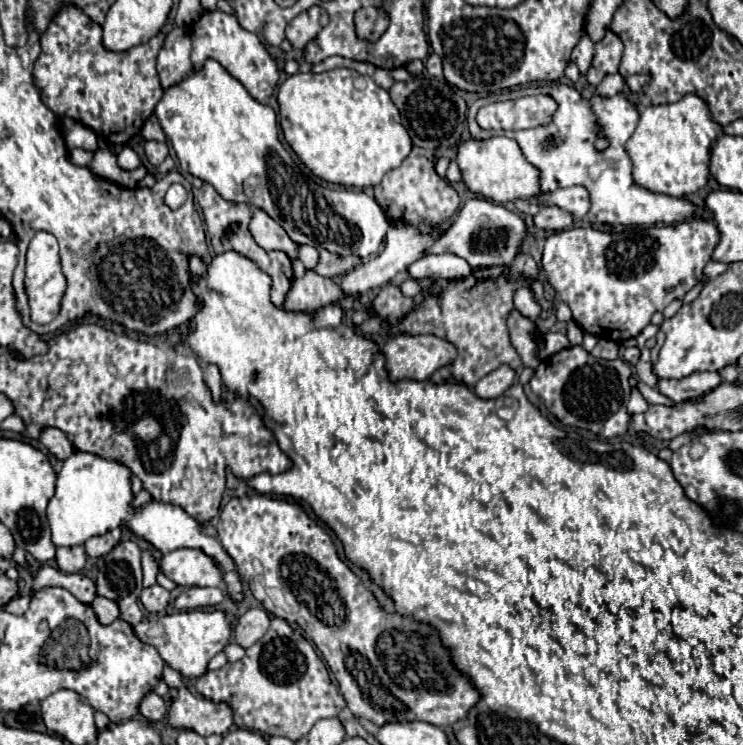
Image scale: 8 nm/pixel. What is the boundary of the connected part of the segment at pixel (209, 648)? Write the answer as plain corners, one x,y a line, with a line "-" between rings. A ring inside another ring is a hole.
191,610
191,612
175,612
165,614
155,620
143,620
135,628
135,634
141,642
151,644
159,656
165,660
165,664
173,670
177,670
183,678
199,678
207,672
209,660
219,654
227,642
231,640
231,630
227,624
227,618
219,610

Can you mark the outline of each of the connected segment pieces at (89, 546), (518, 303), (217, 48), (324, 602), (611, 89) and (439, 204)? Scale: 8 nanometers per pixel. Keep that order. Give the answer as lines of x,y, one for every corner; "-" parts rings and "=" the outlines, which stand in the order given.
117,528
115,532
107,532
103,536
95,536
95,538
87,540
85,542
85,552
91,558
101,558
101,556
109,554
119,544
119,540
121,540
121,530
=
521,286
519,290
515,290
513,302
515,302
515,308
517,308
523,316
527,316
527,318
531,318
531,320
537,320
537,318
539,318
541,306
539,306
539,302
535,300
535,294
533,294
533,290
531,290
529,286
=
221,10
203,12
201,18
189,28
189,36
193,40
193,52
191,52
193,68
199,68
199,64
203,64
203,60
213,58
233,78
237,78
253,98
257,98
261,104
267,104
267,100
275,92
275,86
279,80
277,62
267,52
267,48
263,46
263,42
259,40
257,34
239,26
235,14
225,14
=
261,494
231,498
221,510
217,538
233,558
241,578
251,588
253,596
263,604
263,608
271,616
283,618
291,626
301,628
305,636
317,646
335,680
339,682
339,690
347,702
347,708
355,716
367,718
375,726
411,720
423,720
435,726
453,726
455,722
465,720
469,708
477,704
479,692
471,686
467,676
463,676
451,664
449,652
443,648
435,628
419,624
407,616
385,614
377,606
375,596
365,590
359,578
353,572
349,574
347,564
339,560
329,534
319,524
315,524
299,504
267,498
=
611,74
597,86
599,96
615,96
621,94
623,90
625,90
625,80
621,74
=
413,148
407,160
391,170
381,184
375,186
375,200
385,210
389,220
403,220
407,224
417,226
419,222
425,224
439,224
441,220
447,220
455,214
459,206
457,192
435,172
435,160
433,152
427,152
425,148

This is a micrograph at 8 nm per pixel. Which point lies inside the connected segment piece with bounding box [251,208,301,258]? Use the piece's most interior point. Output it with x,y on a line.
268,234

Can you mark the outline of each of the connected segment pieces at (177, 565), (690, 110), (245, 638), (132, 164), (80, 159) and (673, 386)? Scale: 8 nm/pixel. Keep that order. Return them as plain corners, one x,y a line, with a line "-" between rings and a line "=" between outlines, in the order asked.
181,548
159,560
161,572
179,586
221,586
221,568
203,552
=
687,94
675,104
647,106
639,112
639,126
627,142
633,178
639,186
669,196
685,196
703,188
711,178
711,148
723,132
703,98
=
253,608
253,610
247,610
235,630
233,630
233,636
235,636
235,642
241,646
241,648
249,648
253,646
269,628
269,614
263,610
263,608
=
123,146
123,149
117,156
117,162
124,170
134,170
141,164
138,154
130,146
=
74,149
69,152
70,161
77,166
89,166
91,158
93,158
93,152
85,152
82,149
=
695,372
691,376
685,376
683,380
659,380
657,390
669,396
673,402
681,404
687,400
701,400
721,382
723,378
719,376
719,372

